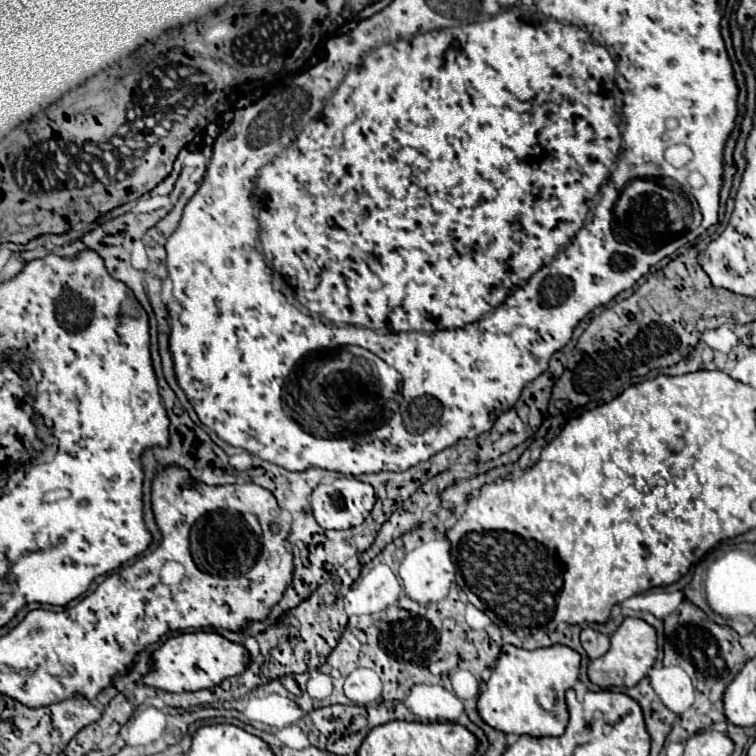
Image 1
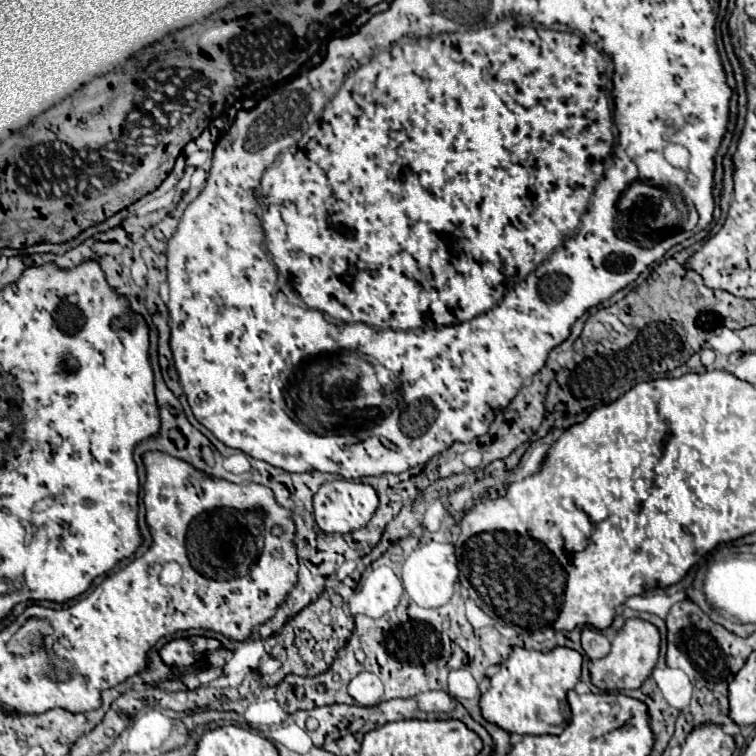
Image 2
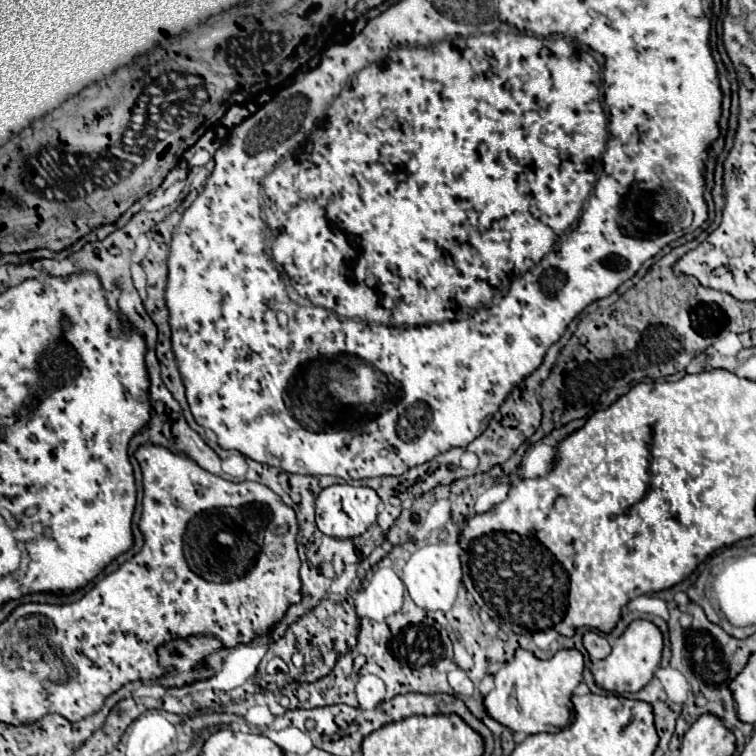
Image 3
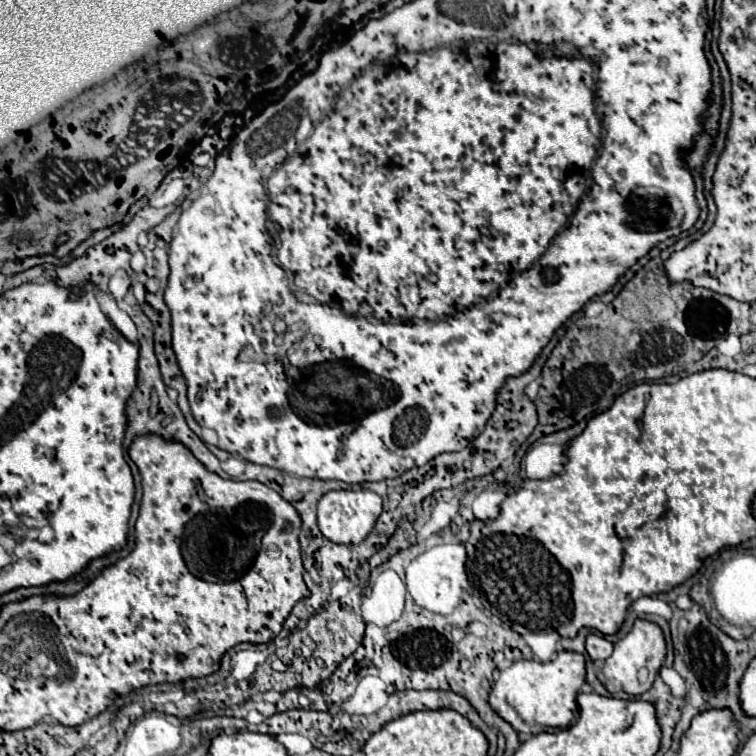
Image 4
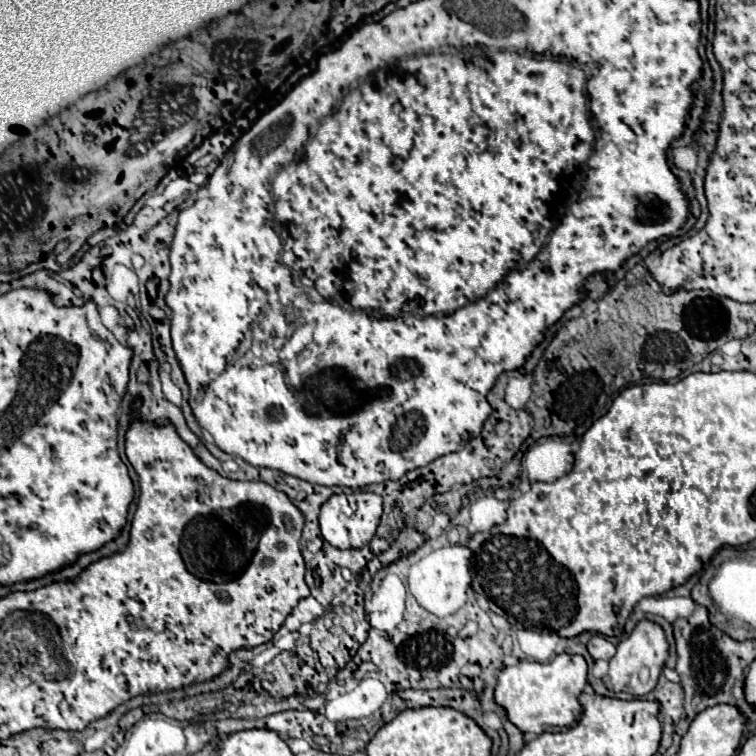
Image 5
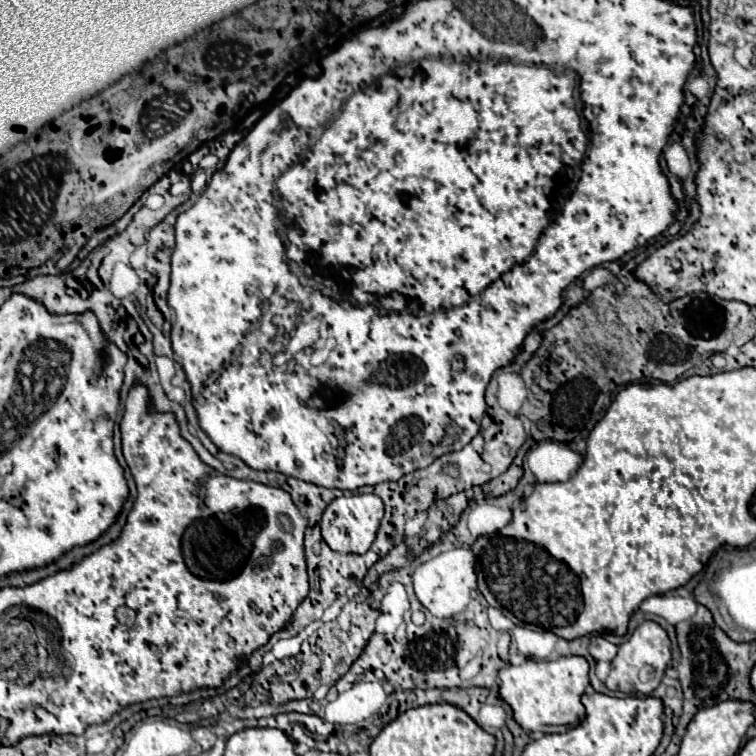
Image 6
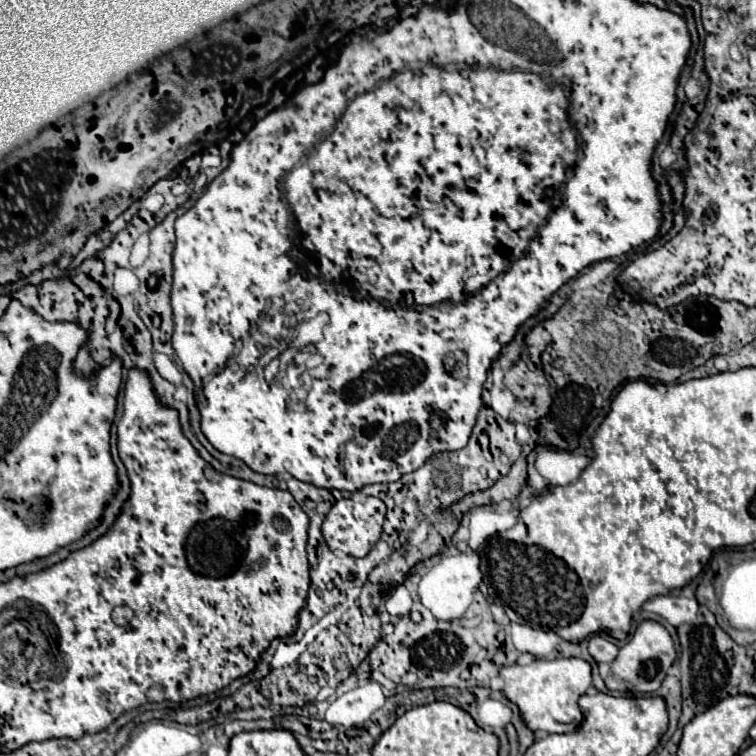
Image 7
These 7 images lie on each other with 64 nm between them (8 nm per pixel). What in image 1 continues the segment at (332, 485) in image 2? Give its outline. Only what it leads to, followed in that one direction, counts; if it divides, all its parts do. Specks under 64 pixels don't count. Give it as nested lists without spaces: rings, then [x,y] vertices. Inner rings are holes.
[[[346,476],[336,478],[332,482],[320,482],[310,496],[310,506],[316,522],[322,528],[332,528],[332,530],[342,530],[342,528],[352,528],[356,524],[362,524],[364,518],[370,514],[374,502],[376,502],[376,496],[370,484],[360,482],[356,478],[346,478]]]

